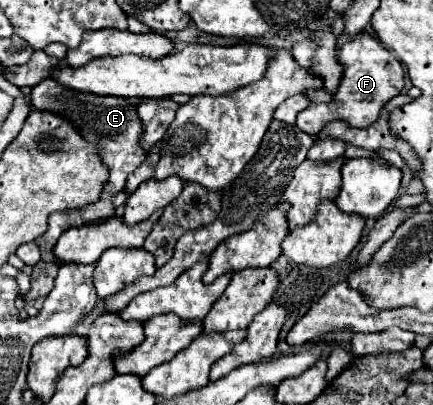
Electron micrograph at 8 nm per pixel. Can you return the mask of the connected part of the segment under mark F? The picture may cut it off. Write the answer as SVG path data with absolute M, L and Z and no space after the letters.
M366 32L358 34L350 44L342 46L338 62L342 64L344 74L342 74L336 98L328 104L314 104L314 106L310 106L298 114L298 120L296 120L298 128L310 136L316 136L332 120L348 122L354 128L368 128L370 124L374 124L378 120L384 104L390 98L398 96L404 88L402 64L396 60L396 56L390 50L380 46Z

